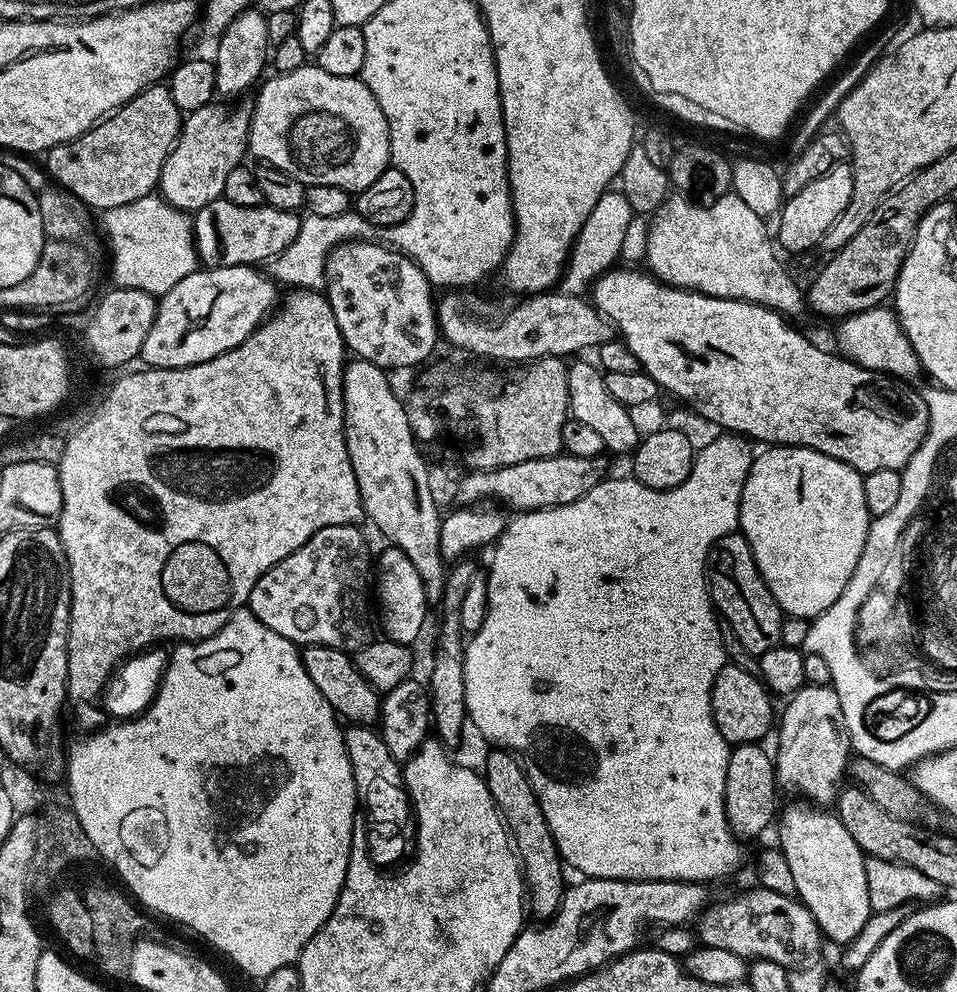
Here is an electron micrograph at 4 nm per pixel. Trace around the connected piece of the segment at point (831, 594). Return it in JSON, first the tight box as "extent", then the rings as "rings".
{"extent":[739,446,870,621],"rings":[[[768,446],[764,453],[753,459],[746,482],[742,486],[742,498],[740,499],[740,523],[739,531],[750,542],[750,550],[754,554],[754,562],[774,598],[778,602],[781,612],[789,616],[801,616],[802,619],[811,621],[821,616],[826,609],[838,602],[838,594],[846,590],[846,582],[850,582],[850,574],[854,574],[854,566],[858,566],[858,558],[862,554],[862,546],[866,546],[866,534],[868,533],[868,521],[870,519],[866,510],[866,494],[864,493],[864,477],[856,469],[851,468],[846,462],[838,458],[830,458],[813,448],[801,448],[799,446]]]}

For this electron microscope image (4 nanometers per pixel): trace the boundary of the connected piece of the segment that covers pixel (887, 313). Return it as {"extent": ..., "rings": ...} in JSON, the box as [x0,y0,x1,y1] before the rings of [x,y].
{"extent":[835,306,921,382],"rings":[[[881,306],[855,312],[852,316],[843,317],[839,324],[835,347],[844,359],[853,360],[871,372],[883,372],[904,382],[911,381],[911,376],[921,375],[918,354],[914,354],[914,346],[910,346],[910,338],[906,338],[900,320],[891,307]]]}

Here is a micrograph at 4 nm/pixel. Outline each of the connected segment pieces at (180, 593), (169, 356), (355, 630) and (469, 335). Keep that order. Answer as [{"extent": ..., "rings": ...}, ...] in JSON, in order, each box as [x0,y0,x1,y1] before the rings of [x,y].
[{"extent":[160,540,244,629],"rings":[[[184,540],[184,544],[176,544],[176,548],[164,556],[164,564],[160,564],[160,592],[164,592],[164,600],[168,600],[176,612],[184,612],[184,616],[216,616],[219,629],[228,620],[228,614],[244,606],[241,600],[236,600],[236,584],[232,584],[232,572],[228,572],[224,556],[220,556],[208,540]]]},{"extent":[139,264,278,368],"rings":[[[251,264],[226,266],[225,268],[206,268],[192,272],[182,282],[178,282],[164,296],[159,297],[154,314],[154,324],[150,326],[150,334],[146,334],[146,342],[142,342],[139,354],[141,361],[150,368],[185,368],[206,362],[218,354],[237,348],[259,324],[268,319],[277,307],[278,285],[271,276],[259,267]]]},{"extent":[247,524,374,654],"rings":[[[356,524],[326,526],[311,536],[294,554],[282,558],[250,590],[247,611],[253,612],[270,630],[282,634],[282,638],[291,640],[297,646],[321,644],[331,648],[340,648],[349,654],[355,654],[369,644],[374,633],[368,625],[368,596],[370,600],[370,581],[374,576],[374,552],[368,549],[368,540],[359,532]]]},{"extent":[436,290,614,362],"rings":[[[448,290],[439,297],[436,306],[436,325],[440,327],[440,335],[446,341],[449,340],[456,348],[464,352],[473,352],[476,356],[489,356],[492,360],[520,360],[519,362],[531,362],[541,360],[547,356],[572,358],[583,348],[599,349],[601,344],[613,339],[614,329],[604,316],[596,309],[595,304],[589,302],[584,296],[571,296],[562,294],[558,290],[537,292],[525,295],[517,304],[509,308],[495,308],[476,296],[464,296],[463,291]]]}]

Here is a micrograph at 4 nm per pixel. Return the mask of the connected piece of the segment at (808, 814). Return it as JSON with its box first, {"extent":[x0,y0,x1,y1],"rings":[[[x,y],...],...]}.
{"extent":[778,802,873,946],"rings":[[[796,802],[778,816],[780,842],[786,863],[794,876],[795,895],[814,914],[820,931],[839,946],[845,946],[861,933],[873,914],[870,890],[866,886],[865,852],[843,826],[839,817],[820,806]]]}

